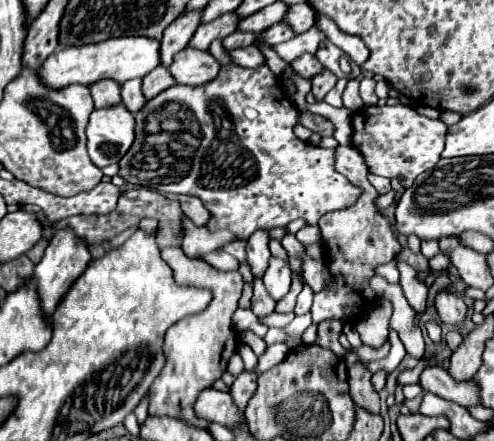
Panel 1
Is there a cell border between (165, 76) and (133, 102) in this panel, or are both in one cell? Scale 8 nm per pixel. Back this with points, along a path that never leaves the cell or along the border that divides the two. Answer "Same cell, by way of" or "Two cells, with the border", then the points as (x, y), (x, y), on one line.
Two cells, with the border (142, 79), (142, 88), (144, 91), (144, 96), (149, 99)

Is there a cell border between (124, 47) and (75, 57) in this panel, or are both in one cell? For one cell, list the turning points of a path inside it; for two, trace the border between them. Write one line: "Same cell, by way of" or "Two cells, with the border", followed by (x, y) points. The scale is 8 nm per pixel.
Same cell, by way of (98, 50)

